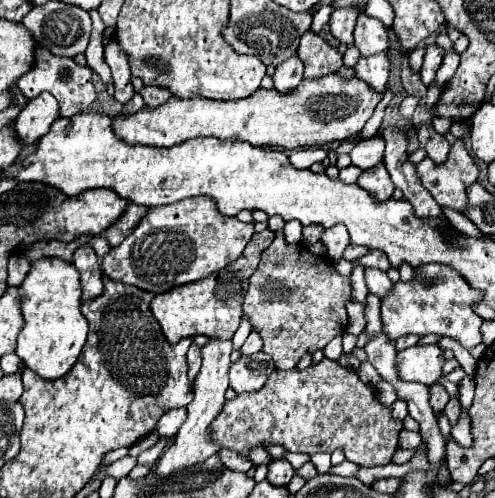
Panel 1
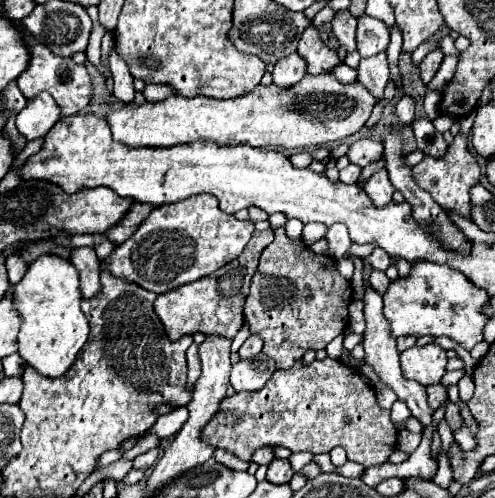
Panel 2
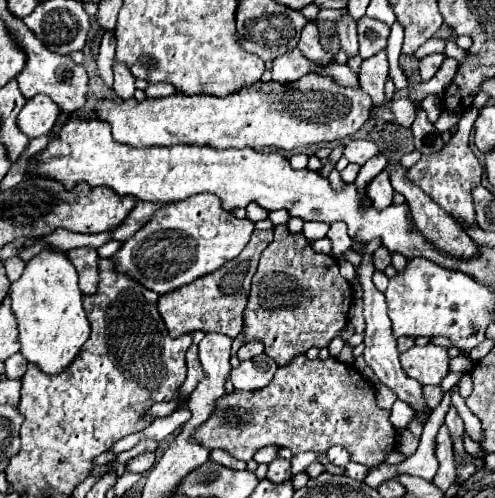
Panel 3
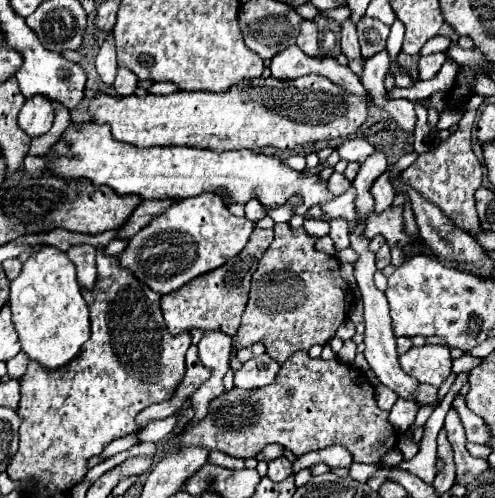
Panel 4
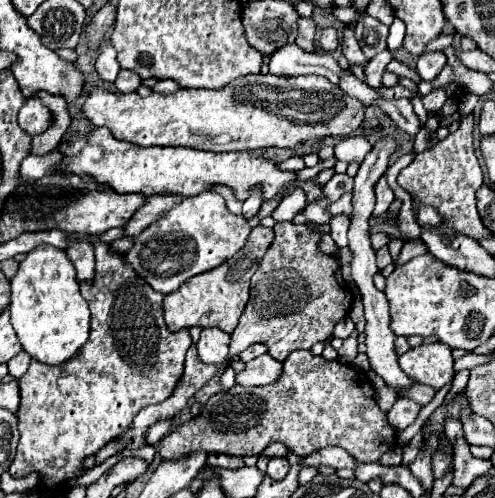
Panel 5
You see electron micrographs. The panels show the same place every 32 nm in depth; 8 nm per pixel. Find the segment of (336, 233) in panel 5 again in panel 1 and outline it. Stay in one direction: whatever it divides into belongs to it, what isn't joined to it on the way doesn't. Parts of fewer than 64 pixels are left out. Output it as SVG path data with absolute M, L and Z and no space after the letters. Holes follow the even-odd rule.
M336 224L336 226L328 228L328 230L322 234L320 240L326 244L328 256L330 256L332 260L340 260L342 254L344 254L344 250L346 250L346 246L350 244L350 240L348 240L348 230L346 230L346 226L342 226L342 224Z

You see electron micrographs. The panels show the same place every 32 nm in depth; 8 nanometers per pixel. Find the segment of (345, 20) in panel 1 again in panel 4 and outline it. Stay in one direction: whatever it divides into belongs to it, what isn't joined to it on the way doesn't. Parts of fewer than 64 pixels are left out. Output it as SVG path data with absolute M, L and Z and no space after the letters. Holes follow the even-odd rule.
M346 20L342 24L342 38L340 38L340 48L342 54L348 60L364 60L360 54L360 44L358 44L358 36L356 36L356 26L352 20Z

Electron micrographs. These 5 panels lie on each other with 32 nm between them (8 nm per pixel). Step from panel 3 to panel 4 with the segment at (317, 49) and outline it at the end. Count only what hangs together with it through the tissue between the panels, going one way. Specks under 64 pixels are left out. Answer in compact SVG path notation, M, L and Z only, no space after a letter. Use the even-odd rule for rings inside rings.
M302 20L296 44L308 56L322 56L322 50L318 46L318 28L316 28L316 24L312 20Z

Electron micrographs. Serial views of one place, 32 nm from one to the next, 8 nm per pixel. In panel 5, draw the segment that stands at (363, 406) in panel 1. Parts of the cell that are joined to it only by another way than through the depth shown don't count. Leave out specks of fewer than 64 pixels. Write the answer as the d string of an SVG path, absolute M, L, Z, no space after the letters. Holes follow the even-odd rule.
M296 350L284 360L282 376L274 384L268 386L234 384L230 390L222 390L210 396L202 414L180 424L174 432L166 434L160 440L158 452L162 460L178 460L190 456L192 452L258 456L272 442L286 444L298 456L308 456L326 446L340 446L346 452L350 452L358 462L378 462L378 458L394 446L396 432L388 424L386 412L380 410L376 404L374 386L366 378L366 372L358 370L356 366L342 364L340 360L324 360L322 356L314 356L310 350Z

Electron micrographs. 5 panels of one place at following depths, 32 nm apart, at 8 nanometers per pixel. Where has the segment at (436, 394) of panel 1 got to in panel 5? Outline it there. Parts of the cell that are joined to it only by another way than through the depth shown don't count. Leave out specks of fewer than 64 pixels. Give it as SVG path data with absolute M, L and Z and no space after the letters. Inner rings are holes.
M414 382L410 388L404 388L404 390L396 390L396 394L398 394L398 398L408 398L408 400L414 400L416 404L424 406L424 404L428 404L428 402L434 398L436 390L434 390L434 388L428 388L426 384Z

